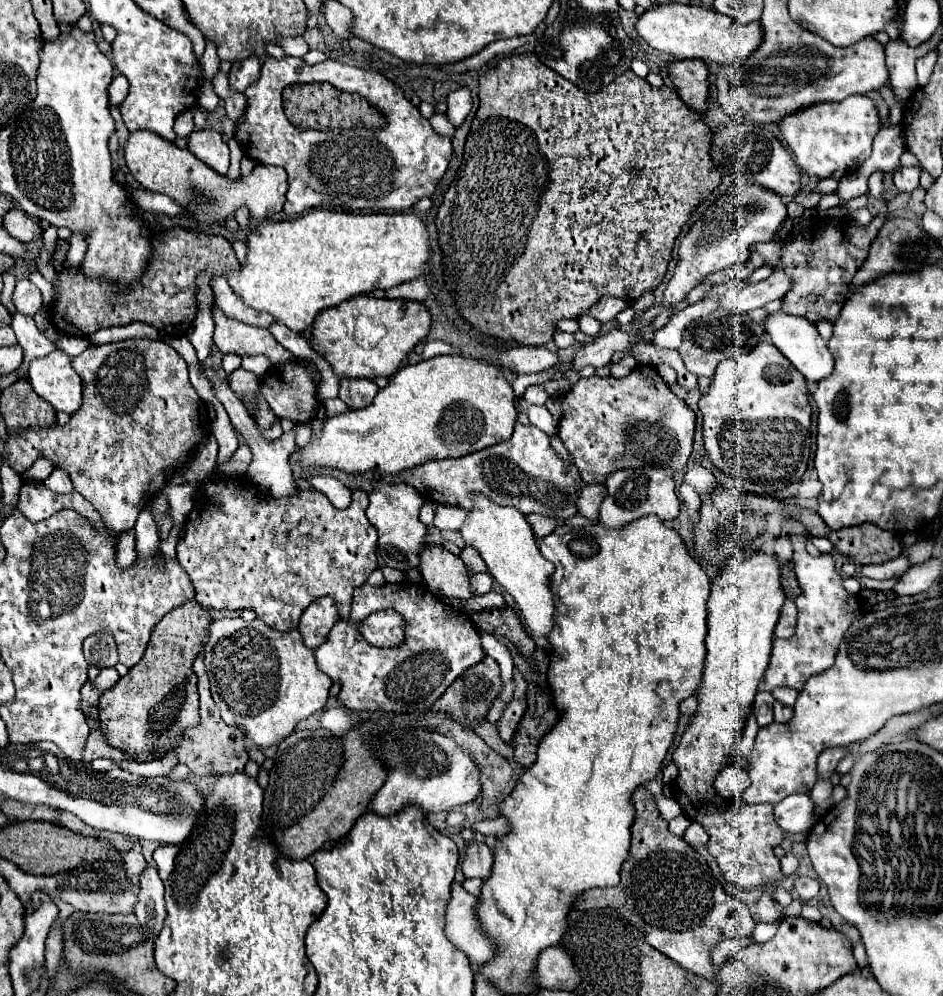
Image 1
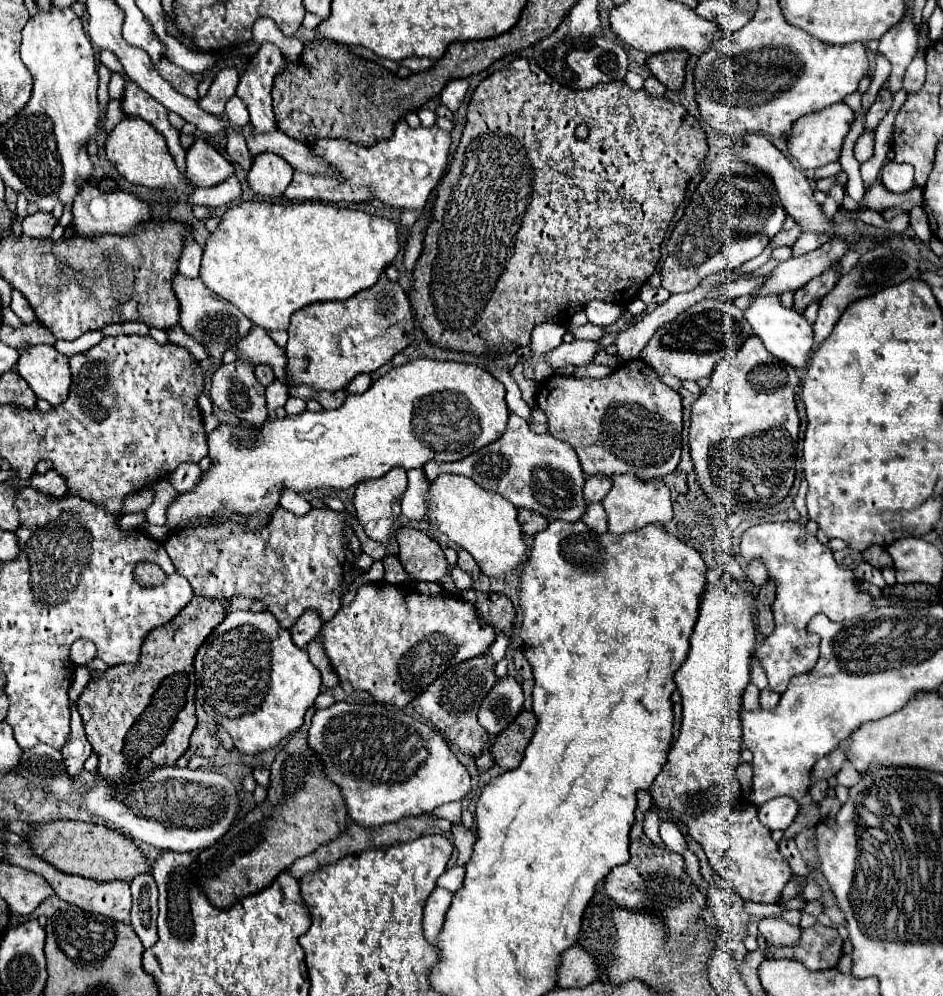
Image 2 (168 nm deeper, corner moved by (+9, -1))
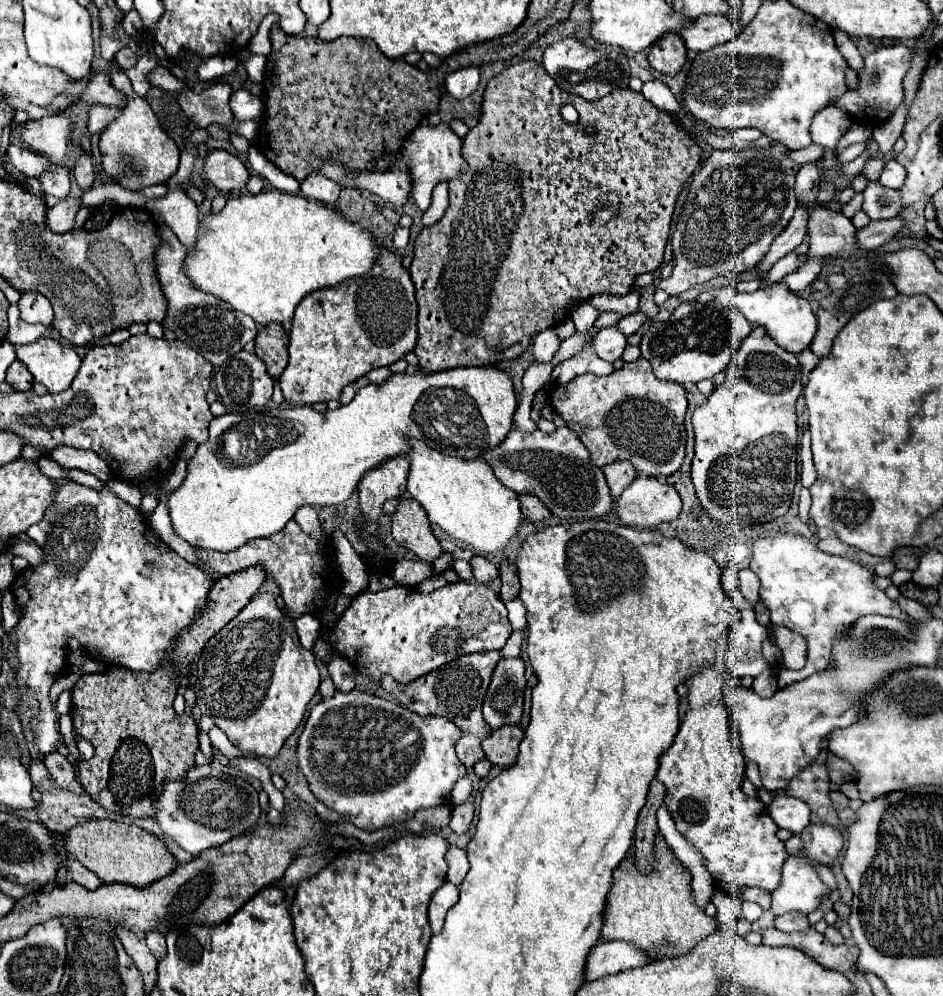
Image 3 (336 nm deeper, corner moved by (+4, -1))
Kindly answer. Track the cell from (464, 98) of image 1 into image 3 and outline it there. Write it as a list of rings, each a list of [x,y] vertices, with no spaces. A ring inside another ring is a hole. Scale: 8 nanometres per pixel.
[[[465,67],[459,71],[453,71],[445,79],[445,89],[455,99],[469,97],[479,85],[479,69],[477,67]]]

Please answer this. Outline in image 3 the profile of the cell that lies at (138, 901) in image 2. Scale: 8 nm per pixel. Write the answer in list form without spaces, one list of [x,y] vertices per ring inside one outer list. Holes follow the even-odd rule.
[[[149,929],[145,941],[147,941],[147,947],[153,951],[153,955],[155,955],[157,959],[161,959],[161,957],[165,955],[165,937],[163,937],[159,931]]]

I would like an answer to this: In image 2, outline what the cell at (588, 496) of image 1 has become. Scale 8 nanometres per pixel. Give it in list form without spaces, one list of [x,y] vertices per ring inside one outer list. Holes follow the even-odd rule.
[[[592,475],[586,481],[584,497],[588,499],[588,503],[602,501],[610,489],[612,489],[612,479],[610,477],[606,477],[606,475]]]

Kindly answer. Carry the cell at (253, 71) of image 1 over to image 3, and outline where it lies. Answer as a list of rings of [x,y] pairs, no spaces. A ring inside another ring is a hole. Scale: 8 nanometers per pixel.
[[[215,83],[203,93],[183,91],[177,101],[187,121],[197,123],[199,127],[207,127],[211,123],[231,123],[233,113],[229,109],[229,97],[233,89],[229,83]]]

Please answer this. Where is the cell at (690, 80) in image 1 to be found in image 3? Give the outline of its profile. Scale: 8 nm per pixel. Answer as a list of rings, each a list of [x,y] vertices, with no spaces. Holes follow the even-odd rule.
[[[665,35],[649,49],[647,61],[663,75],[677,75],[687,61],[685,41],[681,39],[681,35]]]

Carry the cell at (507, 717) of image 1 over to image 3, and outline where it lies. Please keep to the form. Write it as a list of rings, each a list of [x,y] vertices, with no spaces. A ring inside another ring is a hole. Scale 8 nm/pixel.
[[[501,659],[497,663],[483,703],[483,717],[491,729],[521,721],[525,683],[525,665],[521,659]]]

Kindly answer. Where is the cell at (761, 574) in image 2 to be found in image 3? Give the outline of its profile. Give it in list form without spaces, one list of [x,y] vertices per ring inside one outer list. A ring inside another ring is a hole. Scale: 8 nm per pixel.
[[[743,569],[741,571],[741,591],[743,591],[745,599],[753,605],[759,599],[759,587],[761,587],[761,581],[757,579],[757,575],[751,569]]]

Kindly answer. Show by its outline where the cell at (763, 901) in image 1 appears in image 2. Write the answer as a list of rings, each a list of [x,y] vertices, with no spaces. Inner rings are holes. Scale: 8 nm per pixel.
[[[766,917],[760,921],[760,935],[776,945],[776,947],[790,947],[794,943],[800,941],[800,935],[802,935],[802,929],[800,927],[794,927],[794,925],[788,925],[786,921],[782,919],[774,919],[774,917]]]

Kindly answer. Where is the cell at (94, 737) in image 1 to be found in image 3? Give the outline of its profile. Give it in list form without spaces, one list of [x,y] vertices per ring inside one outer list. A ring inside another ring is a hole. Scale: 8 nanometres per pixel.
[[[53,752],[45,756],[45,767],[49,767],[49,775],[51,779],[63,787],[69,789],[77,795],[83,795],[83,787],[77,779],[77,769],[75,769],[75,761],[69,761],[64,755],[58,755],[58,752]]]

